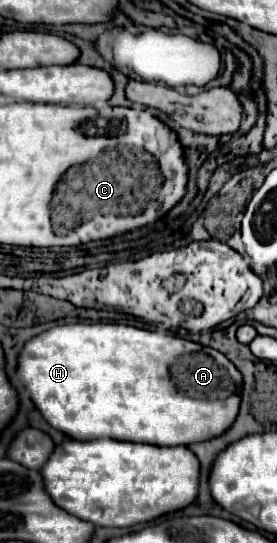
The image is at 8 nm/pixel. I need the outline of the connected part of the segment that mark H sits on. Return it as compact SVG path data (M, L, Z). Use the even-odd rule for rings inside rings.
M75 323L55 326L29 340L19 356L19 374L31 400L45 420L75 440L113 438L127 442L143 442L157 446L189 446L205 442L227 432L239 414L241 396L233 394L225 400L197 400L181 394L169 376L169 364L185 354L191 344L183 338L163 336L159 332L141 330L119 323Z

